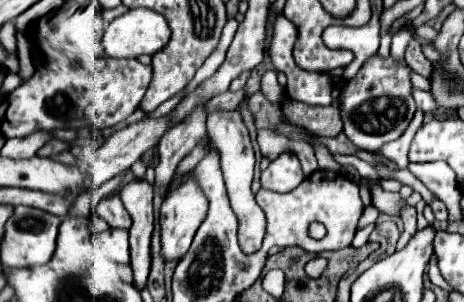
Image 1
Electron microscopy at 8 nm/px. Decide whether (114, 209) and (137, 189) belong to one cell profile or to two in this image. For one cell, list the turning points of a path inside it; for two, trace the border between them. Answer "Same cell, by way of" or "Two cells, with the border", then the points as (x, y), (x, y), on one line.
Two cells, with the border (119, 194), (120, 200), (122, 200), (124, 206), (126, 207), (126, 210), (128, 211), (128, 214), (130, 214), (131, 216), (132, 225), (129, 229)

